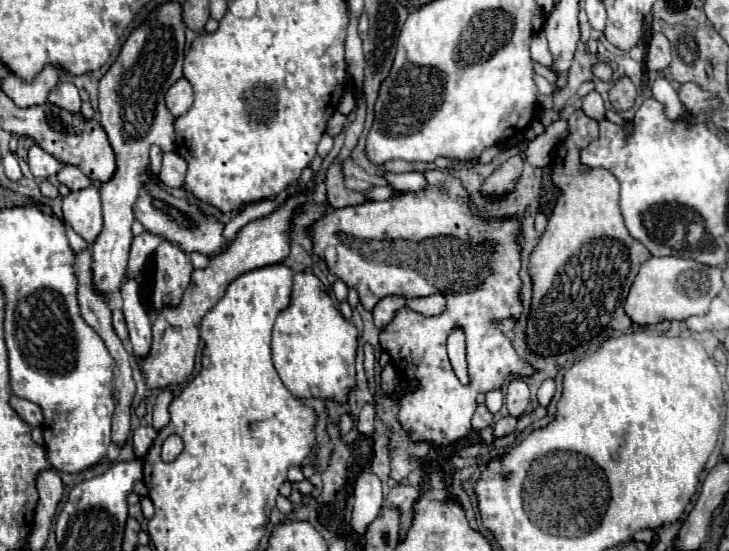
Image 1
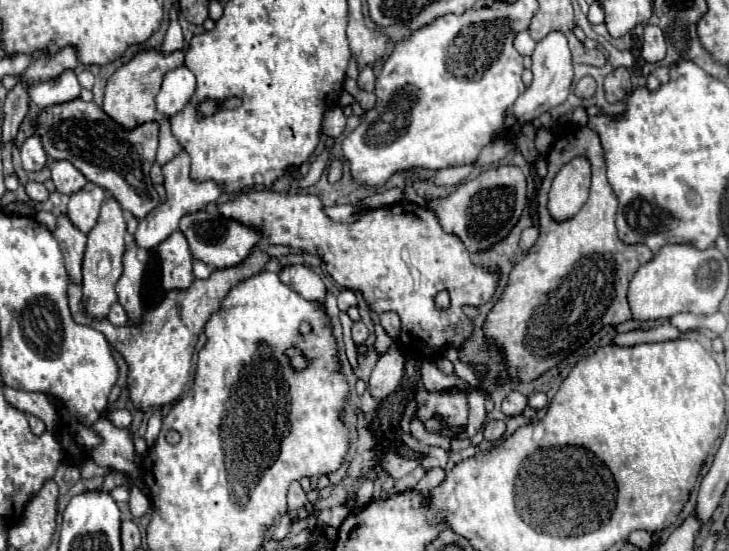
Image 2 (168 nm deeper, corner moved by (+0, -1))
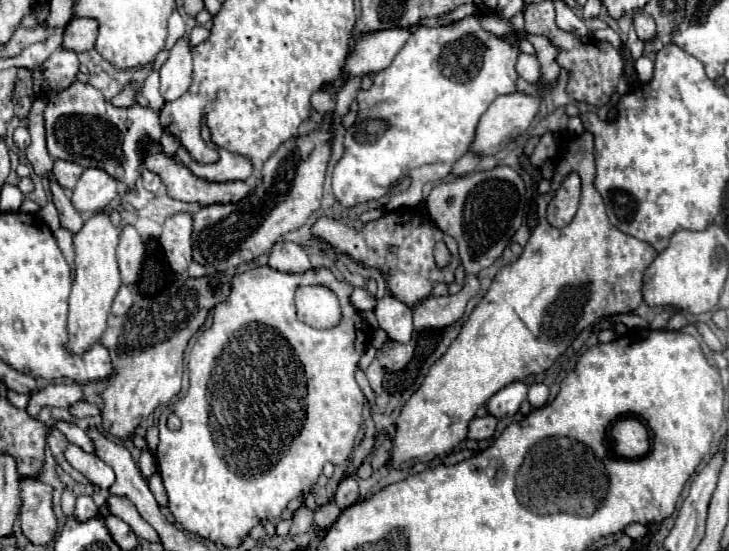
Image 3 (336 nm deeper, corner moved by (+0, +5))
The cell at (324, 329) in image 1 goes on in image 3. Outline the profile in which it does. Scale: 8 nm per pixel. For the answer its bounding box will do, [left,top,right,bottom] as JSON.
[269,243,311,273]

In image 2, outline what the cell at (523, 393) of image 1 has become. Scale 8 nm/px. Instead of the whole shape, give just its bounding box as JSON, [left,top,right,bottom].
[501,391,527,417]

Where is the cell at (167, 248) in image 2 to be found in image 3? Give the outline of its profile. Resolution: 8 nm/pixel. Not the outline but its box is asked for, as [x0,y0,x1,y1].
[161,213,193,275]

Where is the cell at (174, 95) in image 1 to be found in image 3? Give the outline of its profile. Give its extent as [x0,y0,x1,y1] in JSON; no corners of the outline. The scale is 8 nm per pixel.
[161,39,191,101]

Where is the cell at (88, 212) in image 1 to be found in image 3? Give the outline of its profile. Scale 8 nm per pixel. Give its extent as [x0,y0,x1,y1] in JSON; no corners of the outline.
[71,169,117,213]

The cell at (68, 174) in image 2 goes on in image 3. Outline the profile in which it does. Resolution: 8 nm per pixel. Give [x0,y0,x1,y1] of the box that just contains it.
[53,159,83,189]

